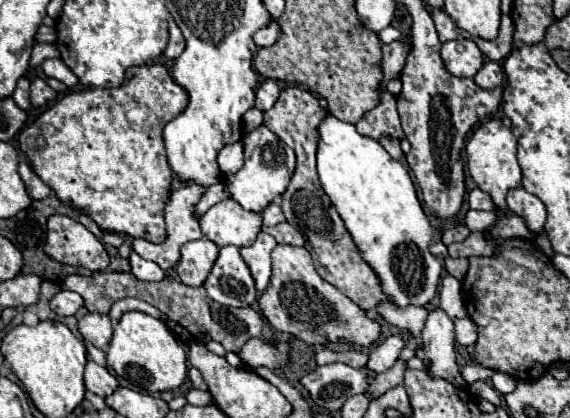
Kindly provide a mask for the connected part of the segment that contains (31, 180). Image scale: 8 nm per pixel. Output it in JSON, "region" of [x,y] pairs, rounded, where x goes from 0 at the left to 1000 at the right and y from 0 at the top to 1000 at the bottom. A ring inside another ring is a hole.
{"region":[[[46,385],[35,390],[32,414],[35,414],[35,423],[39,423],[42,443],[46,443],[46,457],[49,457],[49,467],[53,467],[56,476],[81,476],[81,471],[84,471],[88,447],[63,423],[63,414],[56,409],[56,400],[53,400]]]}

